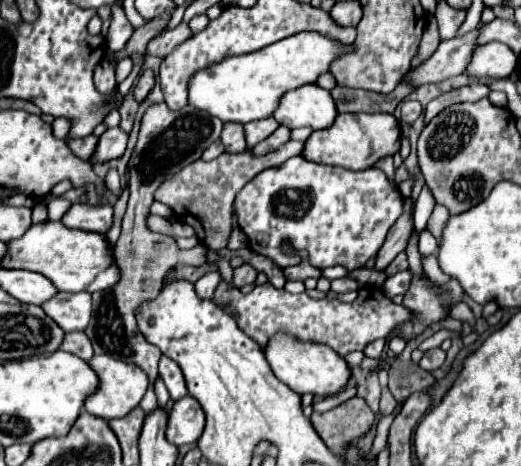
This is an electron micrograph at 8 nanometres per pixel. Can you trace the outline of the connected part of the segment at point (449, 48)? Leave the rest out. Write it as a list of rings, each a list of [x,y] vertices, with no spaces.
[[[472,30],[460,38],[440,42],[432,58],[426,60],[420,68],[410,70],[408,76],[404,76],[404,80],[408,78],[416,86],[422,86],[428,82],[442,82],[448,76],[462,74],[466,62],[470,62],[470,54],[474,52],[474,46],[478,46],[476,38],[478,38],[478,30]]]

